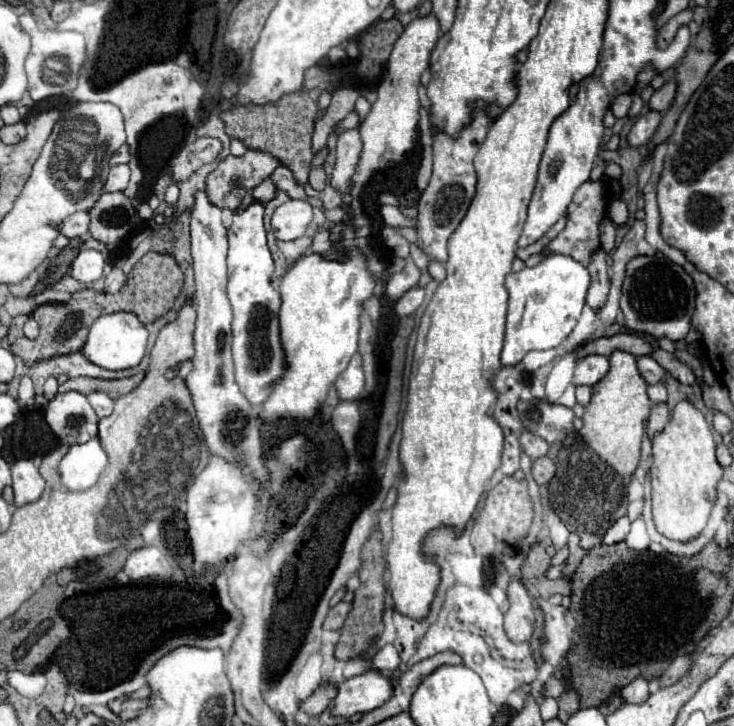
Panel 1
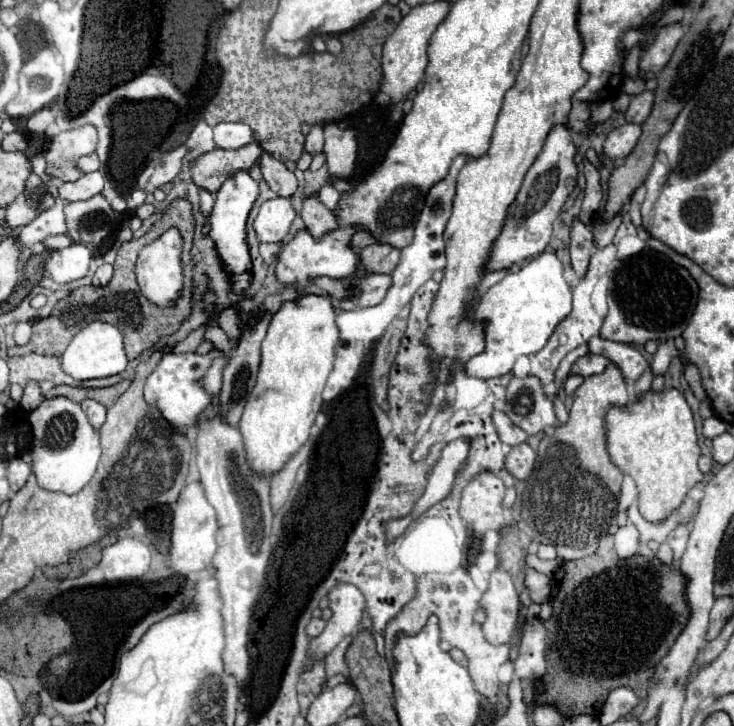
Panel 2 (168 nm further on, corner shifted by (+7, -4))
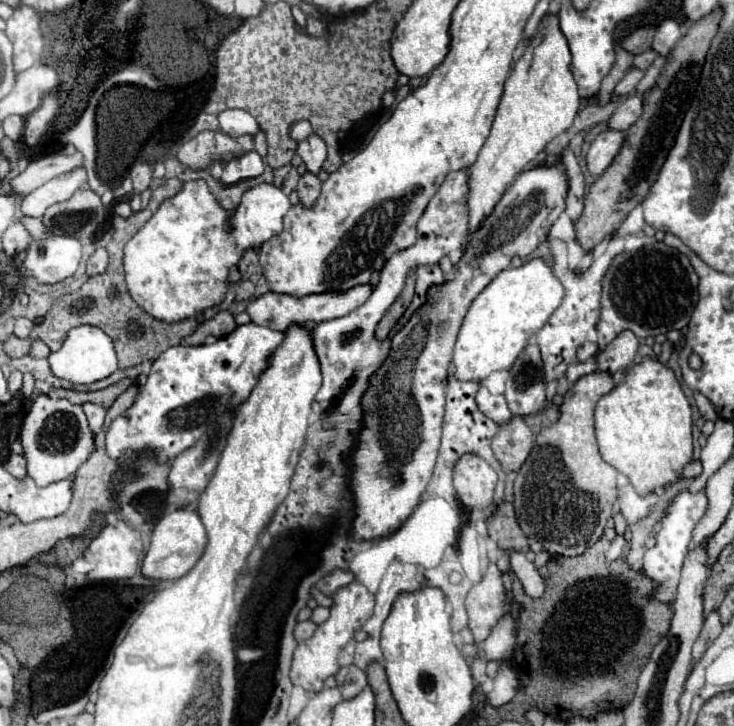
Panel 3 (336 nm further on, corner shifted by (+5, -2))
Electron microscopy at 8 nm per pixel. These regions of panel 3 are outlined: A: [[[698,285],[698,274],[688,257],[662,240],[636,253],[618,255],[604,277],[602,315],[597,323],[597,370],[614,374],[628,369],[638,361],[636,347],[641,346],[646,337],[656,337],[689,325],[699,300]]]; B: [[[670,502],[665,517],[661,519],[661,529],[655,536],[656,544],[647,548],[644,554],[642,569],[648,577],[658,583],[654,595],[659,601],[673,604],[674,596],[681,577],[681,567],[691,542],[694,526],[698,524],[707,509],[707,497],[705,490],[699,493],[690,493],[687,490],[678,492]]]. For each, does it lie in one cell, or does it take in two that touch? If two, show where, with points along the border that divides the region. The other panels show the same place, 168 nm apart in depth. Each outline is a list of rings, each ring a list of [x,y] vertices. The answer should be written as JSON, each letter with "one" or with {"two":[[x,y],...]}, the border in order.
{"A":{"two":[[642,341],[626,329],[620,332],[603,349],[599,350]]},"B":"one"}

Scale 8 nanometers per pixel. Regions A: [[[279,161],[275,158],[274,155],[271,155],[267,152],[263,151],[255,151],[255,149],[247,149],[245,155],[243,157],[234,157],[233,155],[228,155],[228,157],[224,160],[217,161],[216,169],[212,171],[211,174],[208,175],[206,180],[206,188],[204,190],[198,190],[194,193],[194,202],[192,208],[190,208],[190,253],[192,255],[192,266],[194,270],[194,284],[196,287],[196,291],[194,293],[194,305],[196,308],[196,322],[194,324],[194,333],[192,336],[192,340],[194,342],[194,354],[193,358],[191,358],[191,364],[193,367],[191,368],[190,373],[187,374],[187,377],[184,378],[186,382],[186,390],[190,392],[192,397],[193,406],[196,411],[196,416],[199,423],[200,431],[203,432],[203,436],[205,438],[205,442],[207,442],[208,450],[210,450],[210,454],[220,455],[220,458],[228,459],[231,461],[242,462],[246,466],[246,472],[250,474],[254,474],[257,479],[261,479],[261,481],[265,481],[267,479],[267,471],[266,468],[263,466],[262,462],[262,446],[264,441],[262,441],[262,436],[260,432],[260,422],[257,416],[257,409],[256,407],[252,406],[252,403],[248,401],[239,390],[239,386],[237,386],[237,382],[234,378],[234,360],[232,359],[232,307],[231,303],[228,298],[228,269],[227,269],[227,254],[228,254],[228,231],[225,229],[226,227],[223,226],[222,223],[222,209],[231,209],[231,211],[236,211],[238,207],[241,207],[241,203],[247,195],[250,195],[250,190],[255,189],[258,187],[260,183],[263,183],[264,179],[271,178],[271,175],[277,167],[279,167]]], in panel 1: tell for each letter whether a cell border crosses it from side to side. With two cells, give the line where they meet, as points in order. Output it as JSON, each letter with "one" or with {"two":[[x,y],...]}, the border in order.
{"A":{"two":[[204,189],[208,200],[221,210]]}}

